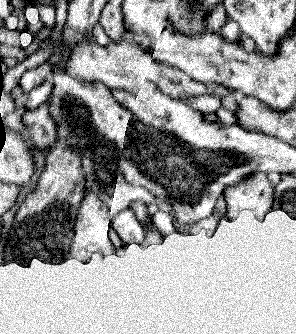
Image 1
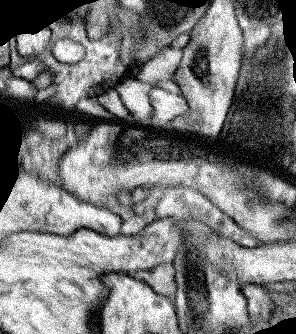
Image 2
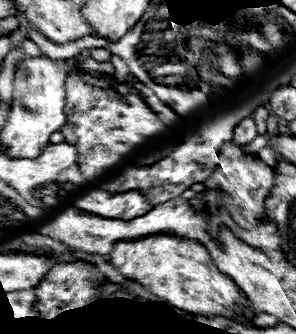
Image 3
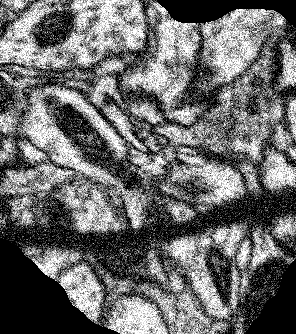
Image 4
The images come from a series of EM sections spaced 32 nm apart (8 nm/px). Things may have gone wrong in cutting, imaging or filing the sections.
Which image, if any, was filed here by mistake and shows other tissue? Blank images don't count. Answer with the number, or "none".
3

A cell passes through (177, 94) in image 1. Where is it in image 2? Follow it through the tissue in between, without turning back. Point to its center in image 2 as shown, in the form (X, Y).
(184, 201)

